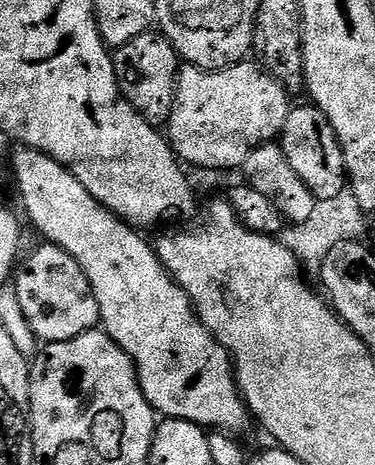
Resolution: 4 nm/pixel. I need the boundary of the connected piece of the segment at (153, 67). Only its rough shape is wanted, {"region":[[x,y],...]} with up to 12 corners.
{"region":[[160,32],[130,40],[112,63],[146,121],[167,123],[182,59]]}

